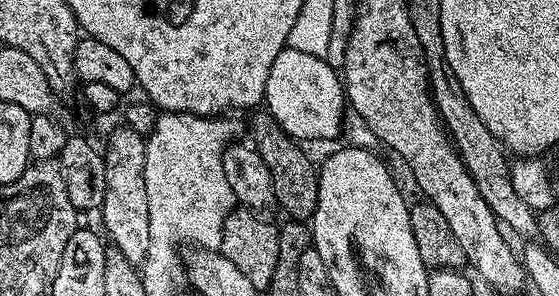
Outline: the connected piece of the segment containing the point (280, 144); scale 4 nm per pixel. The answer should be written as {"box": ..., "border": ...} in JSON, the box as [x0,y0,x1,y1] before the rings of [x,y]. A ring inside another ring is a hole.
{"box":[248,110,318,221],"border":[[[258,110],[248,120],[248,136],[253,147],[258,149],[264,158],[264,166],[268,166],[268,174],[272,174],[272,190],[277,207],[282,207],[287,217],[309,221],[318,205],[318,173],[316,164],[306,157],[305,147],[299,146],[287,136],[286,131],[270,117],[269,111]]]}

